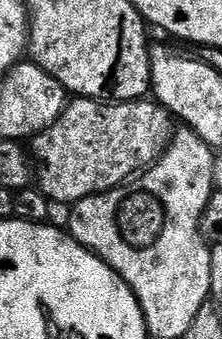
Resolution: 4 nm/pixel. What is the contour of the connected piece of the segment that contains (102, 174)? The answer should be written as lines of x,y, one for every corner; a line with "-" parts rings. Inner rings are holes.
74,98
67,103
62,116
48,126
40,135
33,137
32,168
36,173
36,184
46,199
55,200
71,206
78,201
95,196
98,192
111,192
120,188
131,178
156,164
170,145
172,117
161,104
150,98
103,102

